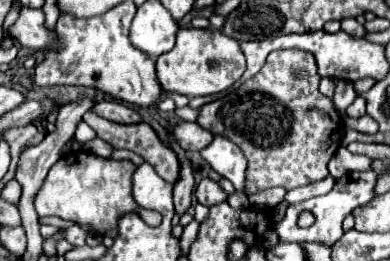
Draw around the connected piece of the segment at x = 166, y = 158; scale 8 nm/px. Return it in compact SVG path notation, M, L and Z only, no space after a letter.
M92 112L84 114L84 122L96 132L98 138L112 144L114 148L126 148L144 158L160 178L176 184L180 178L180 160L172 148L166 148L156 132L146 122L136 124L114 124L98 118Z

